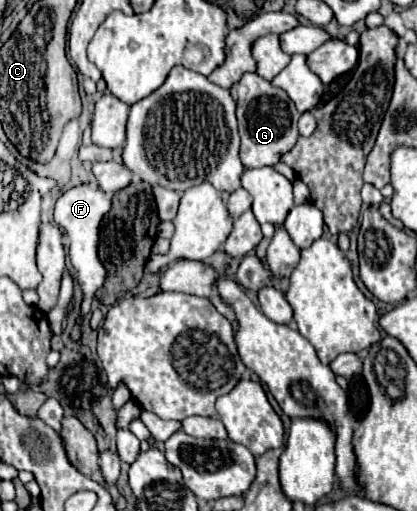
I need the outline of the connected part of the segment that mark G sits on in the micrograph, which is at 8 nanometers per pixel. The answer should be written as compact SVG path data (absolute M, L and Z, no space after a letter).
M244 73L242 79L230 89L232 99L236 101L236 117L242 137L240 159L244 167L266 167L276 165L284 153L288 153L298 139L298 117L294 103L286 95L286 91L270 85L270 81L262 79L256 73Z

